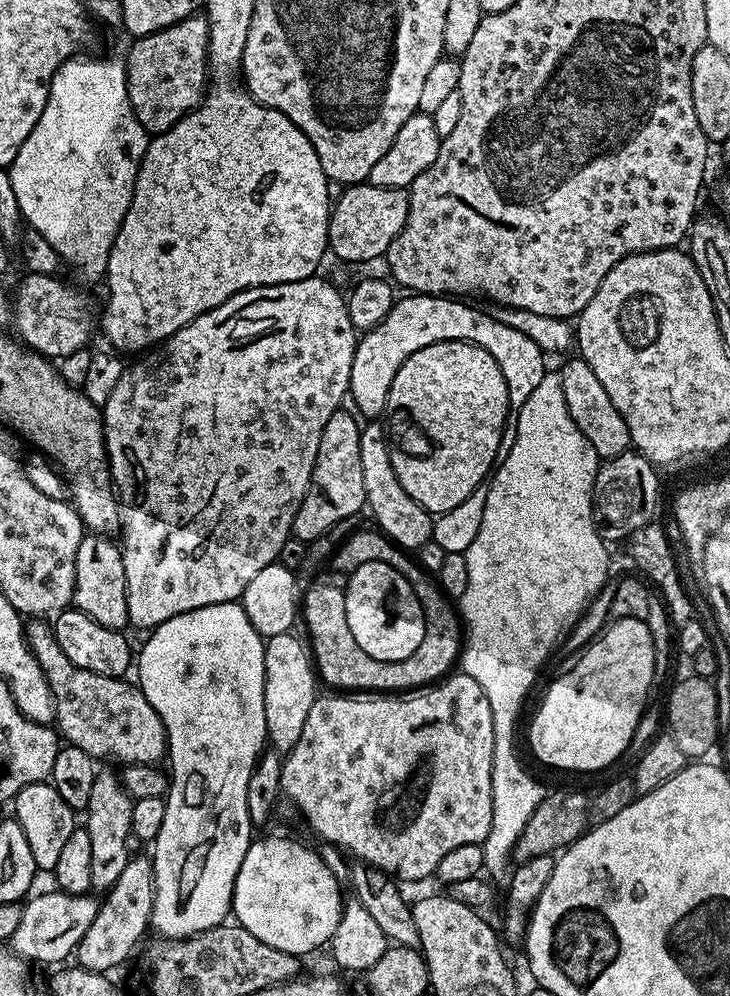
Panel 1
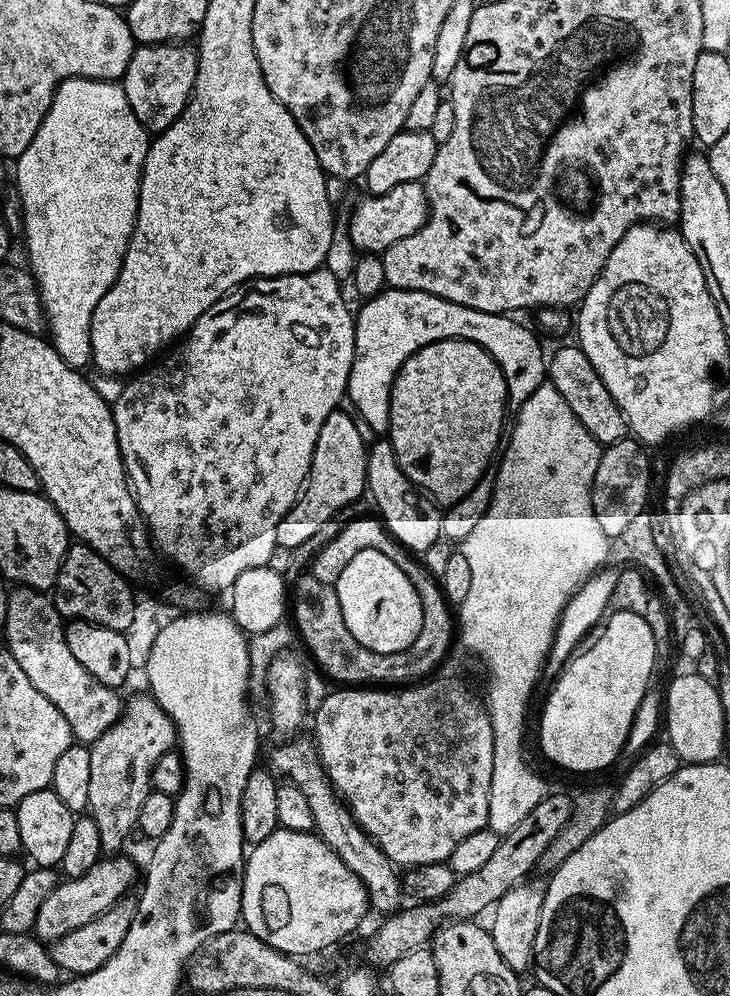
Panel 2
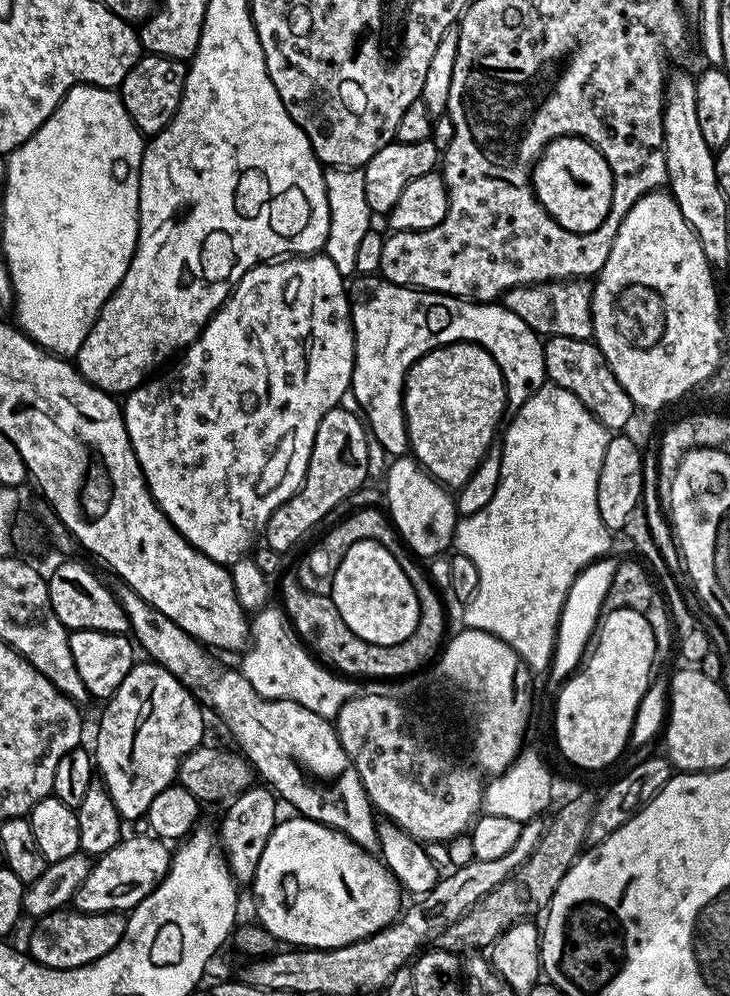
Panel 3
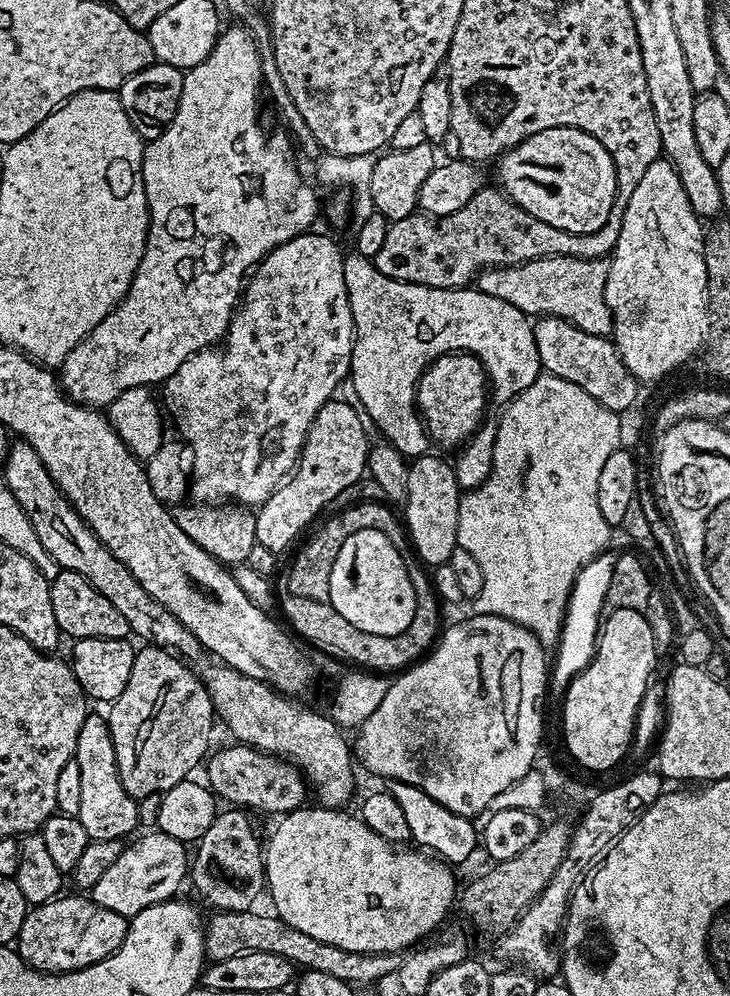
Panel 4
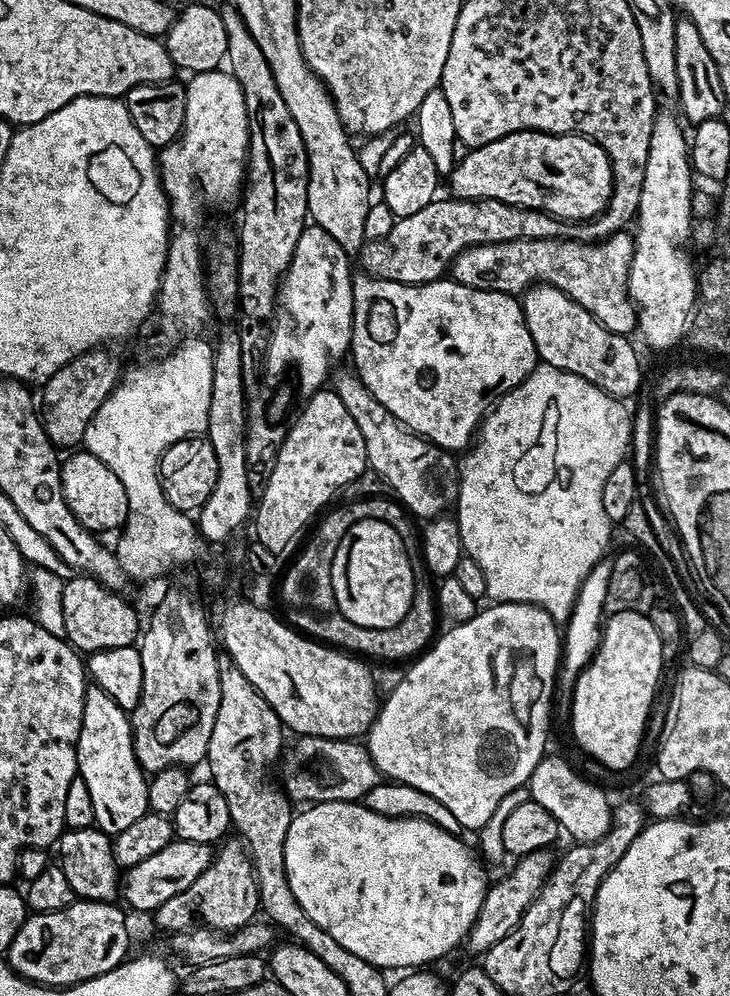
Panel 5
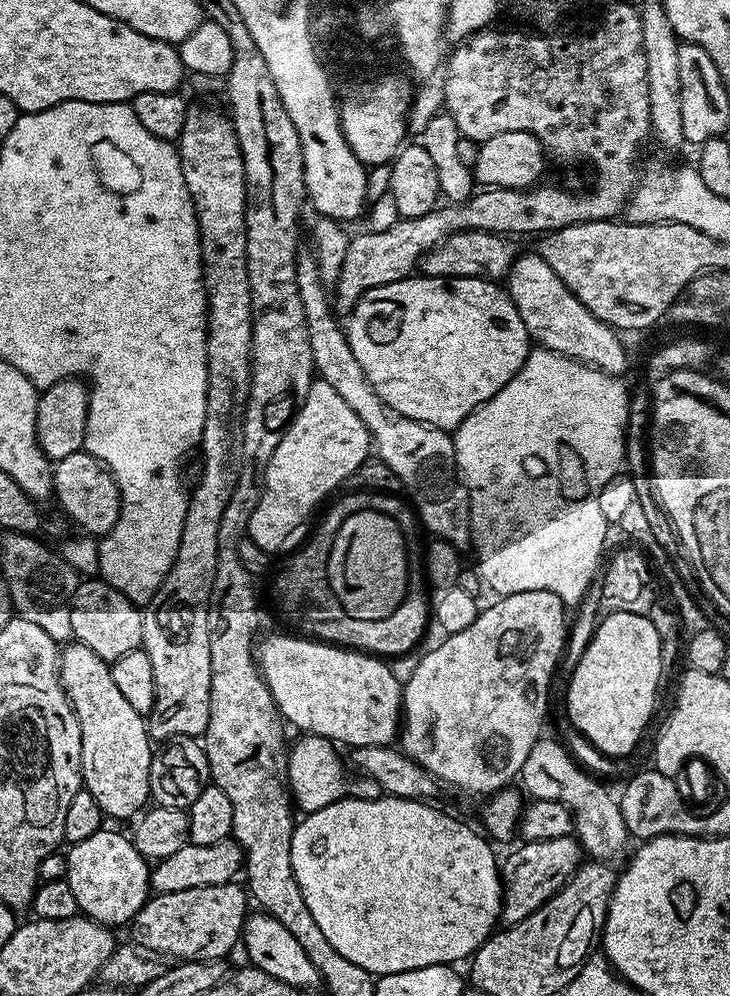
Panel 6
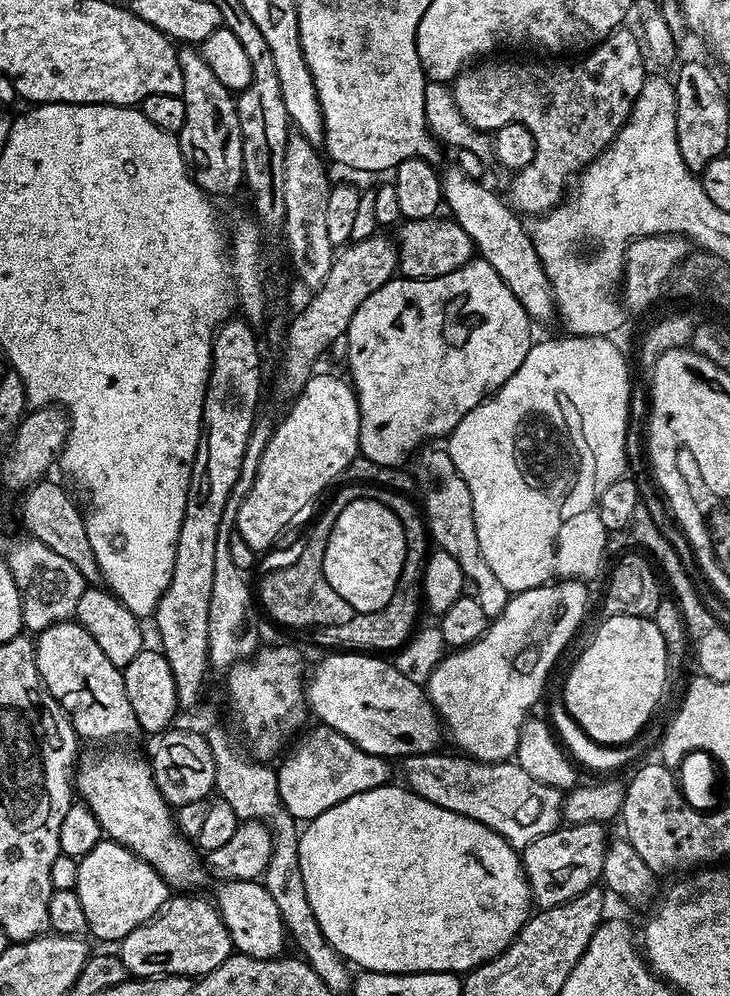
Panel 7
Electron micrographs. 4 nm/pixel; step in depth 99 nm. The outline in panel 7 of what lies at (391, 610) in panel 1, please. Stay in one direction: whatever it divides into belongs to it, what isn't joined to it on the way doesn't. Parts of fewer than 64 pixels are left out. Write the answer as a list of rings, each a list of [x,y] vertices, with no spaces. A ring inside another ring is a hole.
[[[379,498],[350,502],[338,514],[324,547],[326,582],[350,602],[353,613],[382,610],[398,586],[406,558],[406,538],[402,522]]]

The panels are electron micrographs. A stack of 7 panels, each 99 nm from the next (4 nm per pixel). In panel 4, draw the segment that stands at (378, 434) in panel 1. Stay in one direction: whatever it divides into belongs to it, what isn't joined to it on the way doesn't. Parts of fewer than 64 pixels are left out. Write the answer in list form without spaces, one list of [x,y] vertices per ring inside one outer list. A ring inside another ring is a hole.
[[[433,454],[417,456],[408,464],[408,483],[406,485],[406,501],[408,505],[402,511],[402,519],[407,527],[408,536],[412,539],[412,547],[417,556],[428,566],[439,566],[449,563],[458,538],[458,510],[462,489],[460,480],[456,477],[456,469],[450,463],[439,460]]]

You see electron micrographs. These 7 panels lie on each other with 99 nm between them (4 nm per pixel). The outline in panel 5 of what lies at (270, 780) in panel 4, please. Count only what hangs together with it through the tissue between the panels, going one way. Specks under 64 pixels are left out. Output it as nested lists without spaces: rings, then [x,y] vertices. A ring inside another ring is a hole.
[[[297,735],[278,761],[278,784],[289,801],[305,800],[311,806],[322,802],[359,801],[382,783],[367,747],[359,739],[332,740],[330,737]]]

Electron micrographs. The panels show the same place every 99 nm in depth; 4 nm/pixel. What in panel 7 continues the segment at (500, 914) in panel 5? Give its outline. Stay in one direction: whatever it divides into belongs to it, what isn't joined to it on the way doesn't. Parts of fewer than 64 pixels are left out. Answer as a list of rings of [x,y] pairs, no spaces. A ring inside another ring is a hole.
[[[564,824],[550,834],[542,834],[542,838],[522,849],[524,876],[537,909],[565,904],[601,879],[603,860],[610,843],[610,836],[604,831],[606,828],[602,824]]]

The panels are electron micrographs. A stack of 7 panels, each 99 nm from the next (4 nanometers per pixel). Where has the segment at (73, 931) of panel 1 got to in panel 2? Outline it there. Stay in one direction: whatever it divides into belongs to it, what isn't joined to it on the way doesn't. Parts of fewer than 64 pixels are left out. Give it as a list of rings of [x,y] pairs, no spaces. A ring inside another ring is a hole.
[[[112,854],[102,858],[86,874],[65,879],[57,883],[56,889],[42,902],[42,910],[38,910],[38,918],[34,929],[35,935],[44,942],[55,942],[62,939],[70,930],[78,930],[78,926],[86,926],[94,918],[98,918],[108,908],[115,906],[119,900],[125,899],[136,880],[136,868],[124,857],[124,854]]]

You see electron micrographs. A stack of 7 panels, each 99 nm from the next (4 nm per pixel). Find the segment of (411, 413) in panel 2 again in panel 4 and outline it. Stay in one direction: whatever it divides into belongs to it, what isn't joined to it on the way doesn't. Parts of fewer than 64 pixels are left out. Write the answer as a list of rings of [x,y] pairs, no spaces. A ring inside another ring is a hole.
[[[458,352],[446,356],[440,356],[420,376],[420,382],[416,386],[416,406],[425,429],[433,441],[436,440],[444,448],[459,449],[467,444],[470,437],[480,429],[480,422],[486,415],[486,409],[490,404],[490,385],[488,373],[485,372],[482,362],[477,356],[469,352]]]

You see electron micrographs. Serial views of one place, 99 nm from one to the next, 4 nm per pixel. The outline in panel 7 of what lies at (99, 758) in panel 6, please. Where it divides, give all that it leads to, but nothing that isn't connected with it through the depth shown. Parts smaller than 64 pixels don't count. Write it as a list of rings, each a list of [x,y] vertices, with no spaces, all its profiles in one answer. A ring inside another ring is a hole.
[[[75,619],[64,620],[58,624],[51,625],[49,628],[42,629],[35,637],[36,645],[36,665],[38,666],[38,674],[42,678],[42,682],[46,686],[46,690],[54,699],[59,702],[60,707],[64,709],[68,719],[72,722],[72,729],[76,731],[77,737],[81,741],[84,740],[112,740],[108,742],[116,742],[119,736],[132,736],[140,732],[140,723],[134,718],[134,710],[130,706],[130,698],[126,698],[126,686],[124,685],[124,674],[121,669],[114,666],[114,662],[110,662],[110,658],[106,658],[106,654],[102,654],[102,650],[98,647],[98,642],[94,642],[94,638],[90,638],[90,634],[86,634],[86,630]]]

